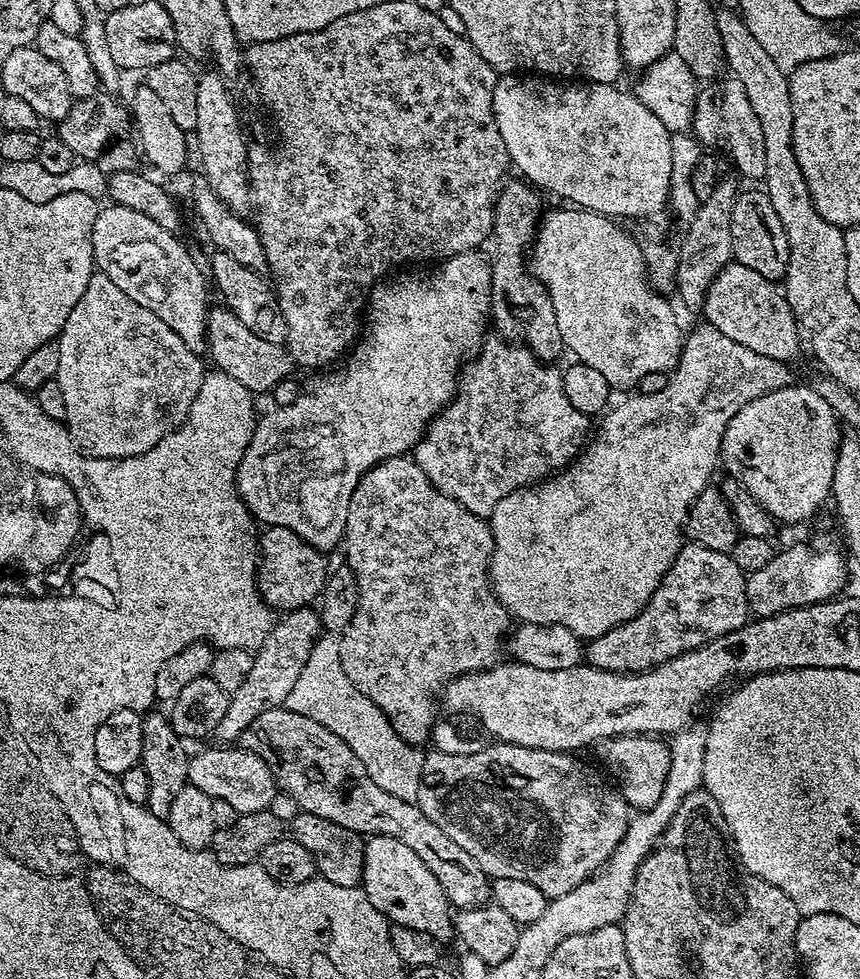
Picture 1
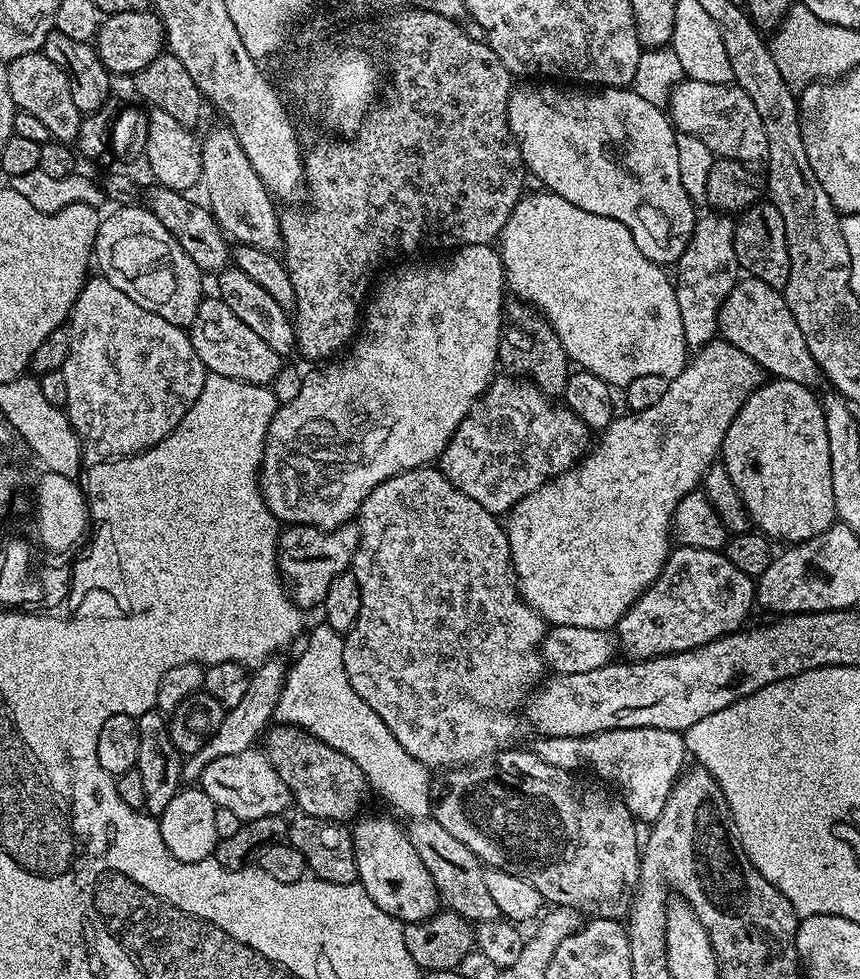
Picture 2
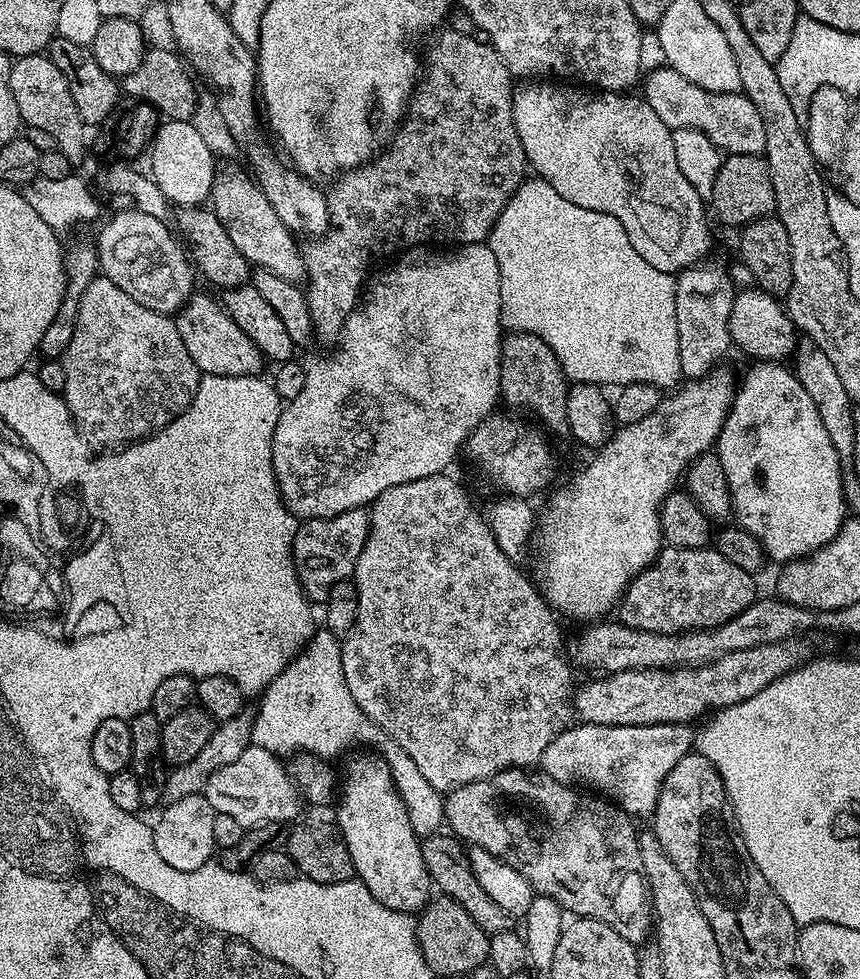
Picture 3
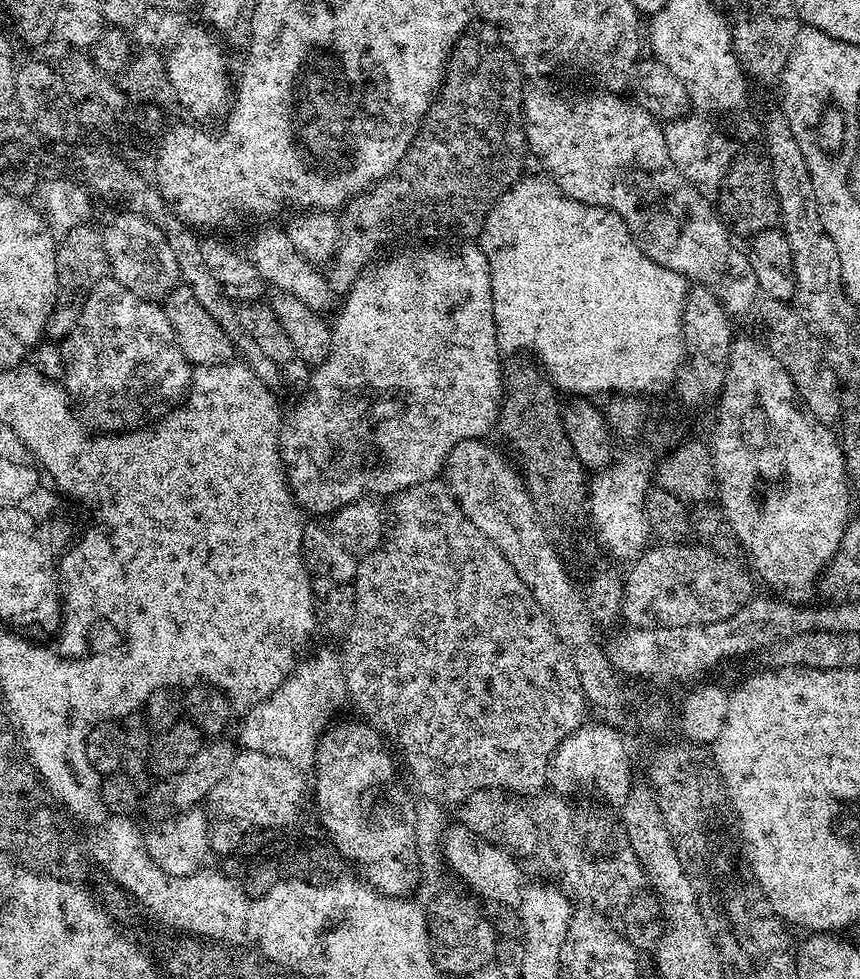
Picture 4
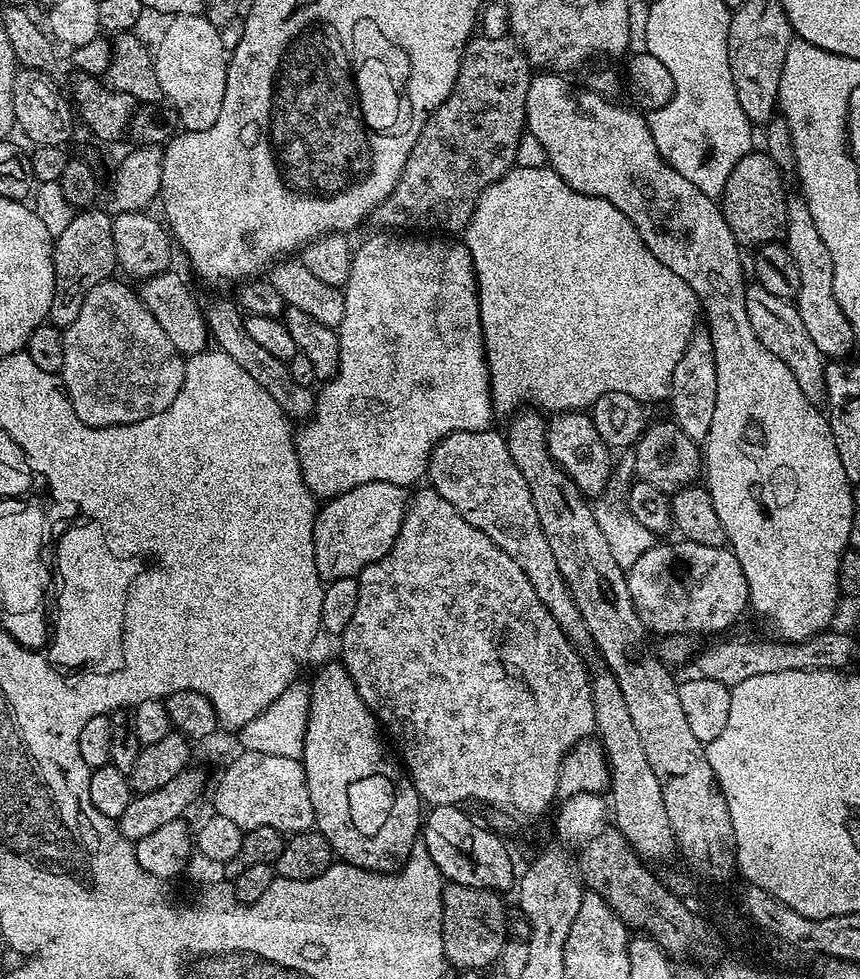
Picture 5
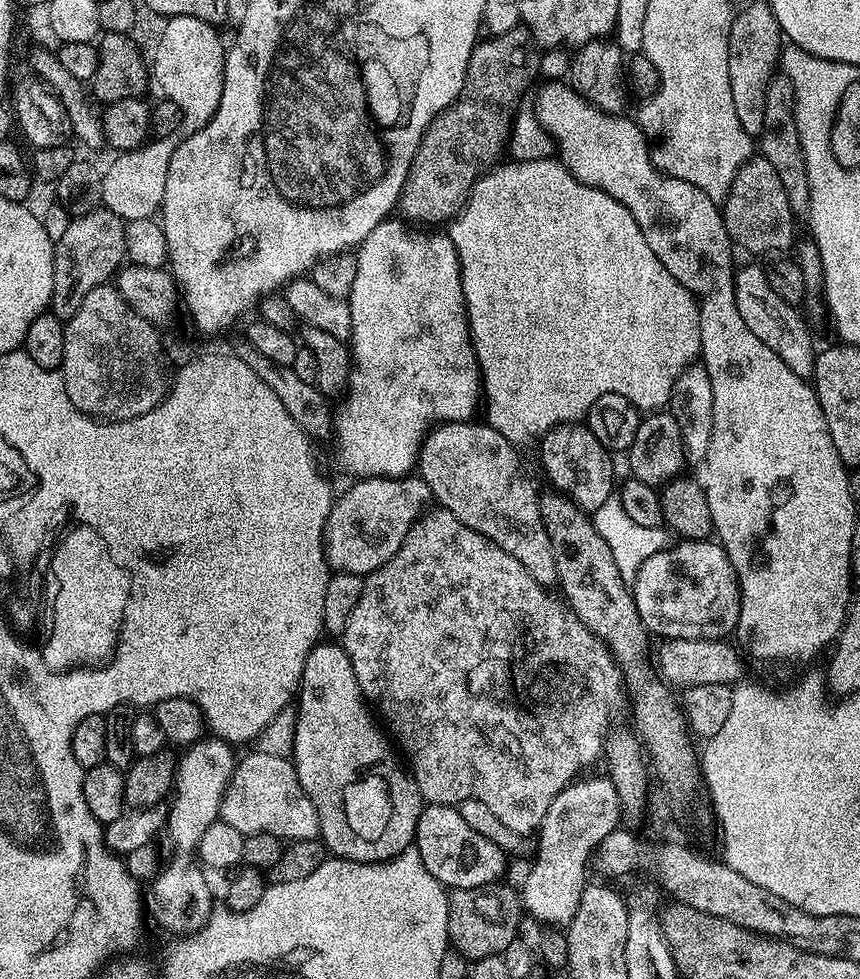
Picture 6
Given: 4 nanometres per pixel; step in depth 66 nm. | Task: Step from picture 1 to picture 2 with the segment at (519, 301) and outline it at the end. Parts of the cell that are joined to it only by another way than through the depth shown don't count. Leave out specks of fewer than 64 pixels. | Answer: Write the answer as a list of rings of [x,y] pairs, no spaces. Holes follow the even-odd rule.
[[[520,302],[513,305],[512,324],[516,329],[513,332],[505,331],[500,337],[499,367],[517,378],[531,380],[549,398],[563,397],[570,375],[570,361],[558,334],[535,308]]]

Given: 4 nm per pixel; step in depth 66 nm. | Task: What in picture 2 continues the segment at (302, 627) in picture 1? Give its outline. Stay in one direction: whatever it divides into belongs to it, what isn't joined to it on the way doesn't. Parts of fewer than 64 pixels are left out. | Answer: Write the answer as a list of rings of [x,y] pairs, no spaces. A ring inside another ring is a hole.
[[[271,658],[265,661],[249,675],[246,695],[239,700],[238,706],[227,709],[222,718],[222,726],[218,726],[218,730],[212,735],[210,742],[206,742],[206,746],[202,746],[202,750],[198,750],[193,756],[185,759],[185,781],[199,781],[202,770],[206,770],[206,766],[210,766],[210,762],[214,762],[214,758],[226,758],[230,754],[242,754],[261,739],[262,733],[273,723],[285,677],[286,664],[283,664],[280,658]]]

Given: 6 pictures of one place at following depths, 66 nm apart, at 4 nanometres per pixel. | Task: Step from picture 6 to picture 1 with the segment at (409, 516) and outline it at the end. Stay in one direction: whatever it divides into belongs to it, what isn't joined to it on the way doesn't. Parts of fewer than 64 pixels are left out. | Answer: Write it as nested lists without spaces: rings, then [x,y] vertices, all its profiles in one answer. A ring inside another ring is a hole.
[[[286,526],[265,527],[258,540],[256,569],[256,582],[261,599],[271,609],[281,613],[311,605],[323,590],[330,571],[330,564],[324,561],[324,556],[321,549],[310,546],[305,540],[298,538],[294,530],[286,530]]]

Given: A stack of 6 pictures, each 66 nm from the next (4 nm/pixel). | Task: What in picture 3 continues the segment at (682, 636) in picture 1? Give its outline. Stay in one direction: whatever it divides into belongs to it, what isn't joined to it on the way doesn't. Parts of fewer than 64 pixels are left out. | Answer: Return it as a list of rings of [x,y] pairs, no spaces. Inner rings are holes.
[[[664,546],[656,555],[656,559],[631,580],[623,596],[620,597],[619,619],[631,628],[641,628],[646,632],[658,634],[713,628],[742,614],[742,610],[746,610],[753,600],[757,599],[756,584],[752,580],[755,580],[753,573],[742,570],[742,566],[734,566],[734,562],[730,562],[727,558],[722,558],[722,554],[718,554],[715,547],[670,548]]]

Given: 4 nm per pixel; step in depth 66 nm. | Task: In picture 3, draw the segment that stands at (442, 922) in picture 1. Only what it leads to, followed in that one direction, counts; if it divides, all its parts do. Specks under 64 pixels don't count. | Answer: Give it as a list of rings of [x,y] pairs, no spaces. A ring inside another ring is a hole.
[[[379,754],[368,755],[372,756],[352,756],[344,772],[342,768],[342,783],[338,788],[338,796],[341,800],[340,805],[338,805],[339,800],[335,805],[337,808],[334,824],[340,837],[346,842],[346,850],[350,850],[350,862],[354,862],[356,871],[355,879],[361,880],[366,890],[370,890],[370,894],[374,894],[374,898],[382,902],[382,906],[390,906],[390,910],[416,914],[428,903],[434,892],[434,885],[426,870],[426,862],[422,858],[420,849],[422,840],[410,818],[408,807],[394,786],[384,757]]]

